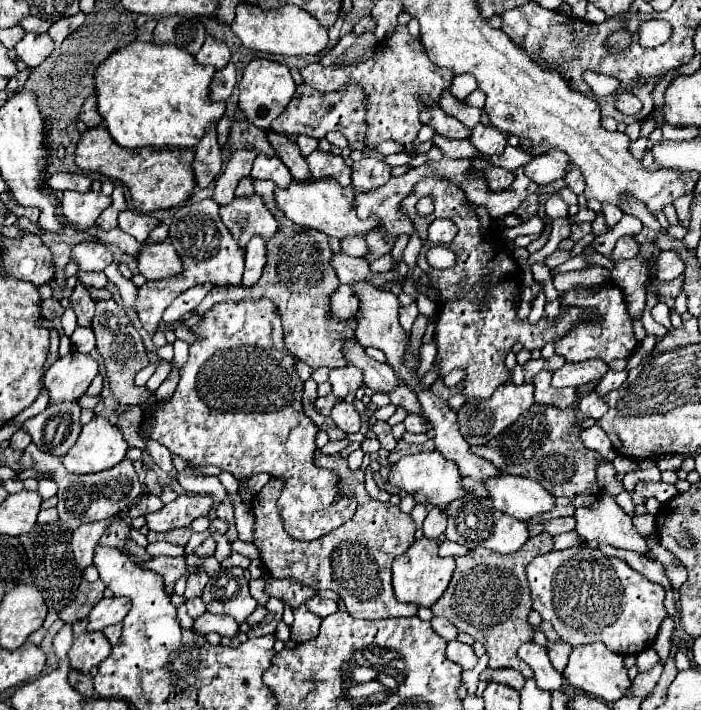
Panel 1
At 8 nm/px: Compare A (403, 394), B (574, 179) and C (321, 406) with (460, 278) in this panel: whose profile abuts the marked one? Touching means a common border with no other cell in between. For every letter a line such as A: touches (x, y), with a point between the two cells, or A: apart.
A: apart
B: apart
C: apart

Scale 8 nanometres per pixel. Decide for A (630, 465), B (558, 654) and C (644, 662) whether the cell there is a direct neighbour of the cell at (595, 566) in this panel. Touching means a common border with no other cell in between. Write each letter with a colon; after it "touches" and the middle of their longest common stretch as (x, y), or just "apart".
A: apart
B: touches (567, 642)
C: touches (643, 649)

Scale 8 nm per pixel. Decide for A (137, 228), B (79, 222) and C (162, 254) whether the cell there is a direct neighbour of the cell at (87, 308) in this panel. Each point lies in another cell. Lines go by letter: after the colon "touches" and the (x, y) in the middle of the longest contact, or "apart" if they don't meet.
A: apart
B: apart
C: apart

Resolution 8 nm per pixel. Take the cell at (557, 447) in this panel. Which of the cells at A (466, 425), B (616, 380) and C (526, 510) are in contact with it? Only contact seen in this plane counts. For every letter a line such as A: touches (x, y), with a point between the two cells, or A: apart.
A: touches (504, 430)
B: apart
C: touches (529, 478)

